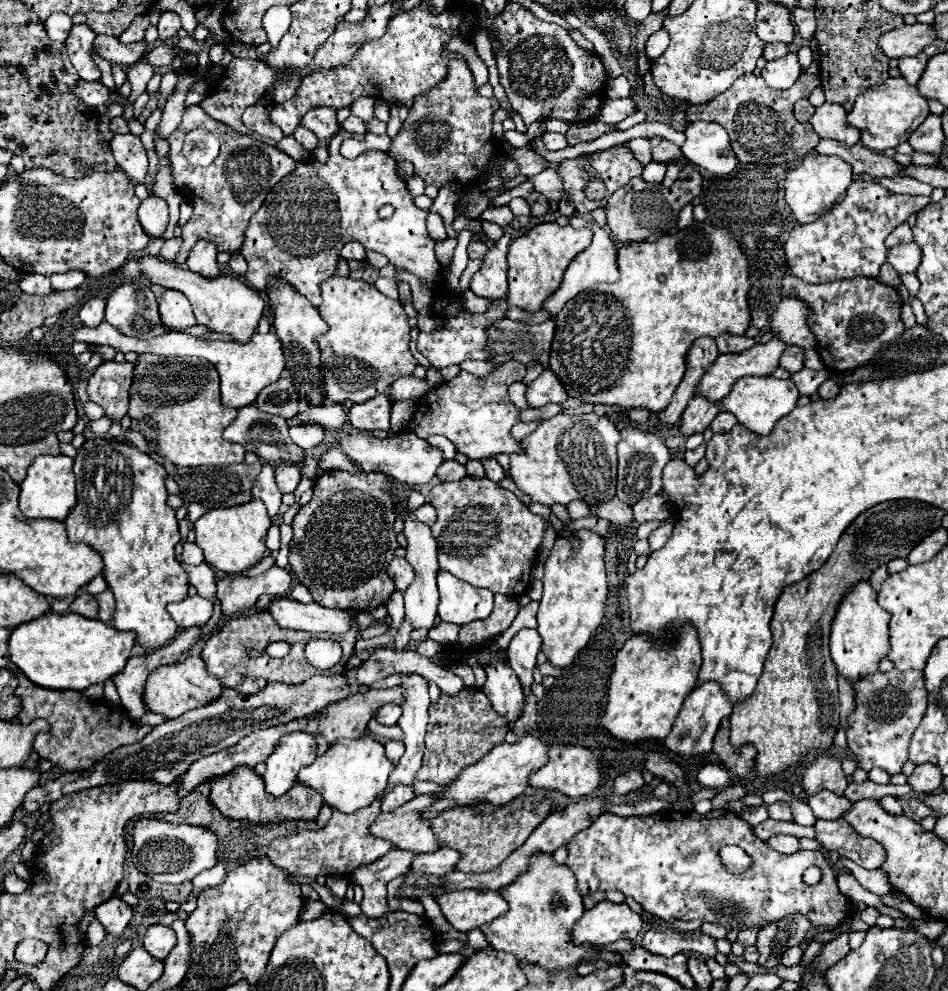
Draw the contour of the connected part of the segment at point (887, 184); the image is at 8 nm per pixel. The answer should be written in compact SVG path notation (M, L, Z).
M894 176L894 178L880 178L878 180L886 190L896 192L896 194L920 194L920 196L930 196L930 184L920 184L914 178L906 176Z

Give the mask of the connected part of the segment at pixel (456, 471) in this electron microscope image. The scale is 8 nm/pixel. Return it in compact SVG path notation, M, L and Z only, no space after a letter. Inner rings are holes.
M448 460L448 462L442 462L440 468L436 470L436 478L440 482L448 482L448 480L460 480L466 476L466 468L460 466L458 462L454 460Z

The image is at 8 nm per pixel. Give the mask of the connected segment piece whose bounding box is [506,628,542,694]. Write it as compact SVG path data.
M518 630L514 638L510 640L510 646L506 650L508 654L508 664L520 678L524 692L530 694L530 684L532 684L532 672L536 668L536 656L540 652L540 634L536 630Z

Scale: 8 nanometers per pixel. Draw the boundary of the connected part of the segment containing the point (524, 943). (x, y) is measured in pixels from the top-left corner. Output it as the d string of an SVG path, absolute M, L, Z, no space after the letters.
M532 854L526 872L500 888L500 894L508 902L510 910L480 928L494 950L510 952L518 960L528 960L548 972L576 968L582 958L584 962L594 962L598 958L590 944L576 946L572 942L572 926L584 914L582 896L578 894L574 872L566 864L554 862L552 854Z

